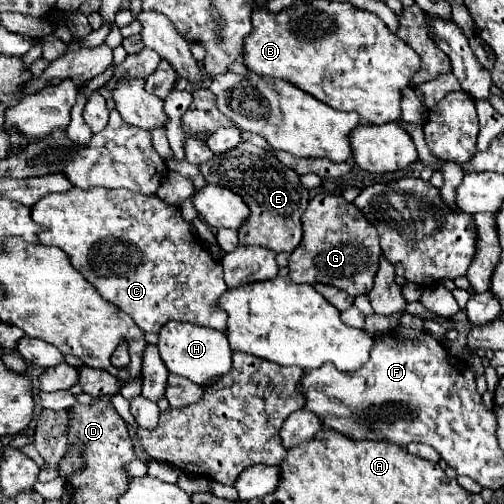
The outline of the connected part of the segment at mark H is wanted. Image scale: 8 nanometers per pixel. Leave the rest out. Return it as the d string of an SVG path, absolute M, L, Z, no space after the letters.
M169 321L167 325L163 325L159 331L157 347L159 347L159 353L161 353L165 367L171 373L187 377L193 383L197 383L199 387L213 385L213 381L217 381L217 377L223 377L225 373L229 373L231 363L233 363L231 361L233 351L229 349L225 333L221 333L217 329L193 325L193 323Z

